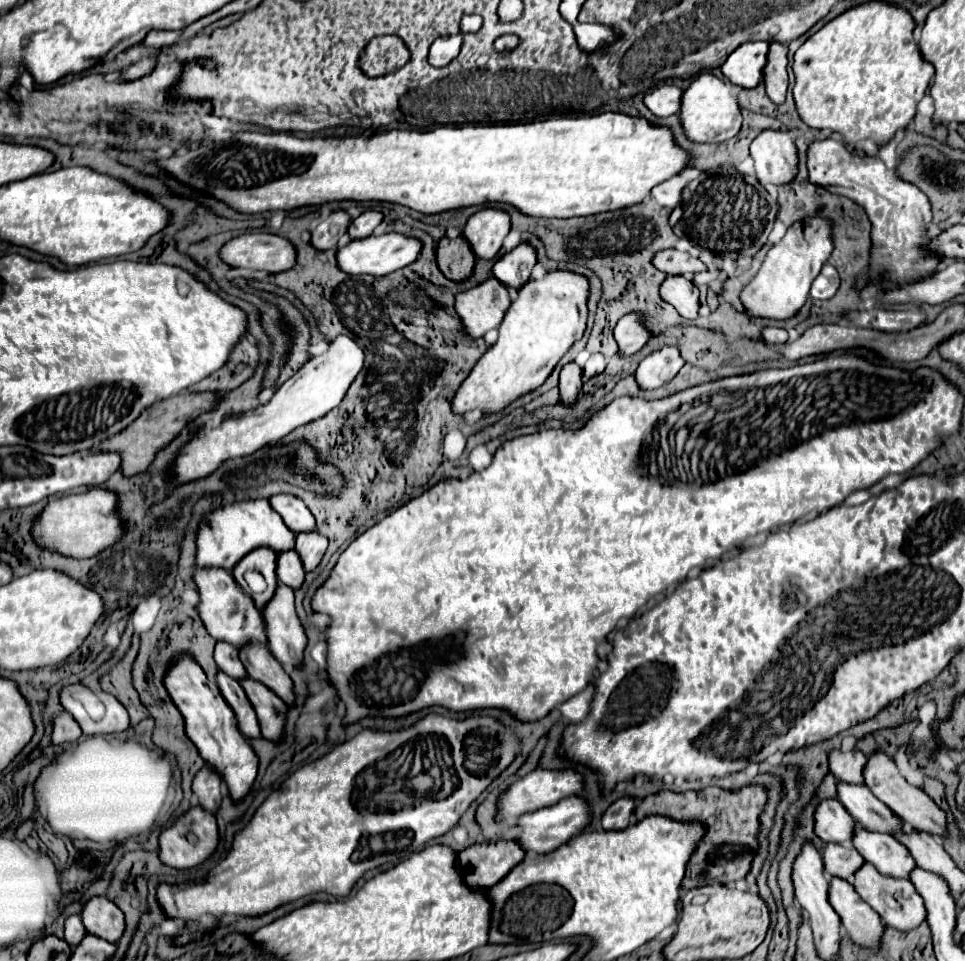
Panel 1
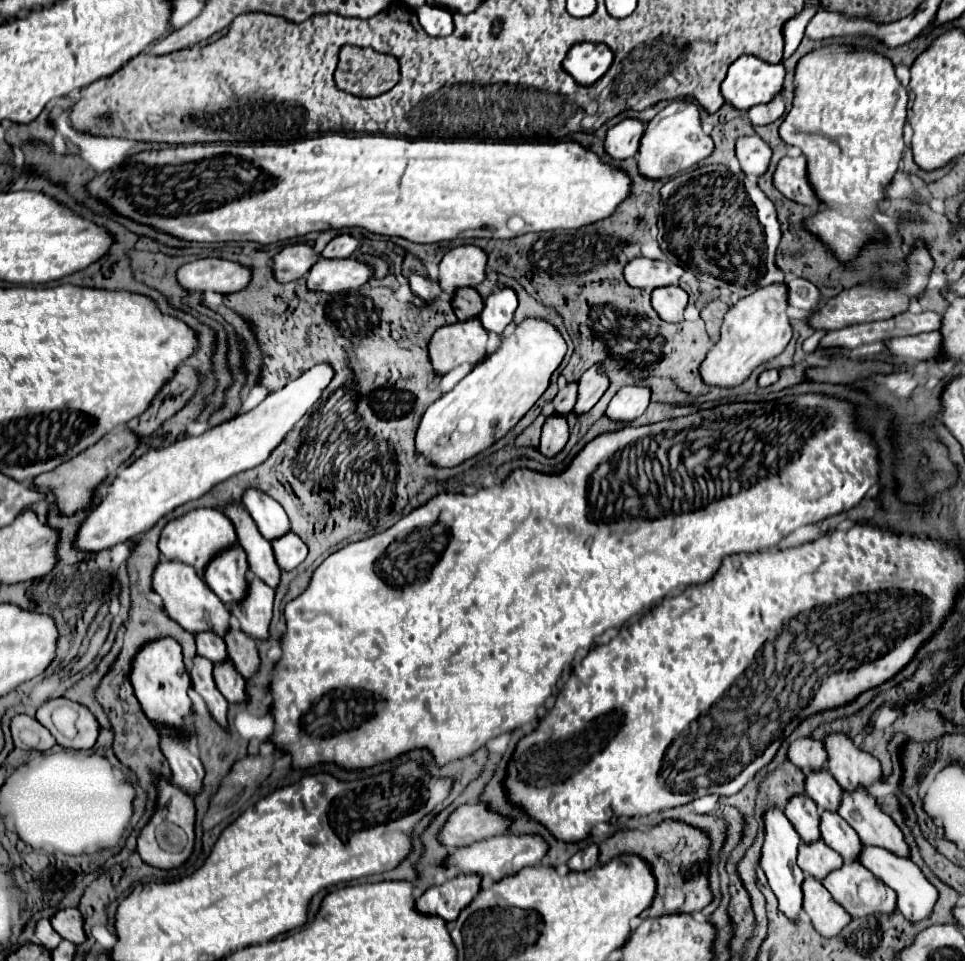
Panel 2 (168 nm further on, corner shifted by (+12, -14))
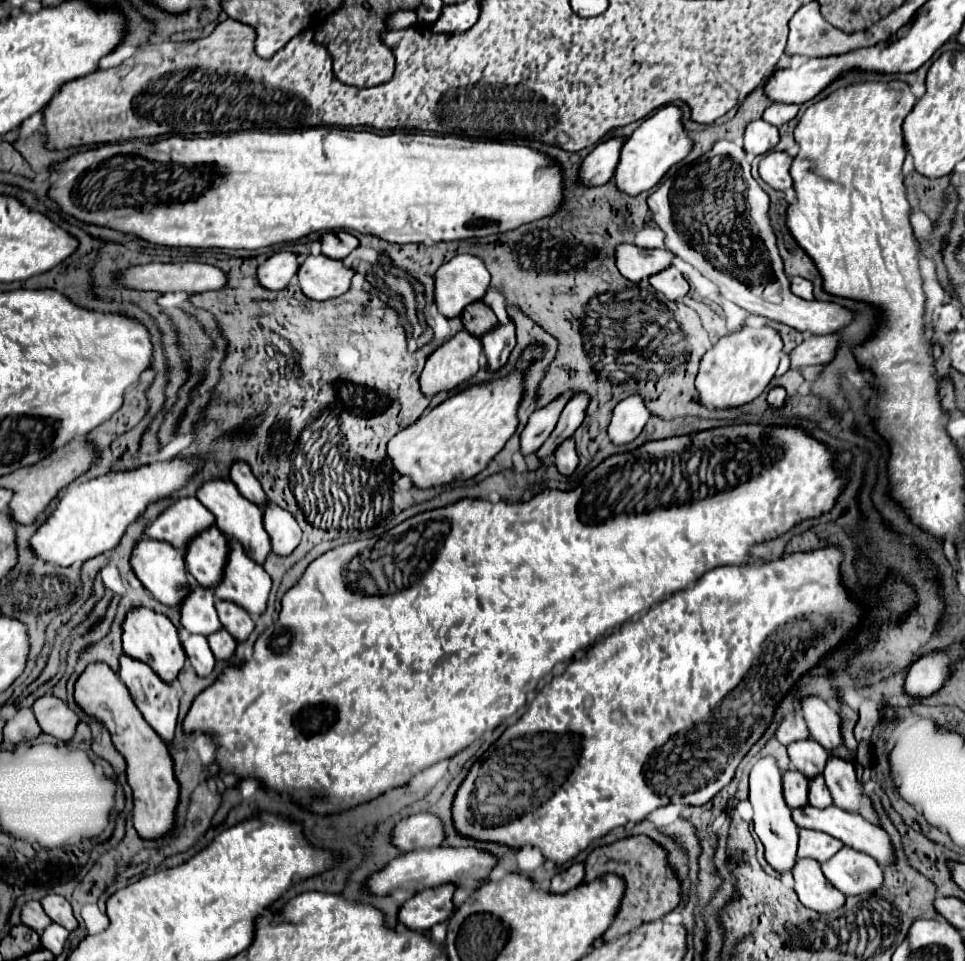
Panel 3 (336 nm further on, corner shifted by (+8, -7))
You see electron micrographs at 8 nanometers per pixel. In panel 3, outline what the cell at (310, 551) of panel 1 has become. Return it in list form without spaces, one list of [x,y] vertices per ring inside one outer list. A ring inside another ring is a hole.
[[[273,503],[263,509],[263,525],[271,535],[271,549],[275,555],[291,555],[301,543],[303,531],[295,517]]]

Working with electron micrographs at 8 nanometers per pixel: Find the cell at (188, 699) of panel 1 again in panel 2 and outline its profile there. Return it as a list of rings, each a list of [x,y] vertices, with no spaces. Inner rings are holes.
[[[165,636],[155,642],[147,642],[147,646],[135,654],[135,662],[131,662],[131,684],[137,700],[143,706],[143,712],[153,724],[169,724],[173,728],[185,730],[183,716],[191,714],[191,700],[187,696],[191,680],[183,664],[181,646],[173,638]]]

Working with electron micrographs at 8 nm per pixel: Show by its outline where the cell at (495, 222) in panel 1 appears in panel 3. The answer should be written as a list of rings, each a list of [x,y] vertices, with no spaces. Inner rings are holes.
[[[455,255],[435,273],[435,299],[445,317],[459,317],[467,303],[483,299],[489,271],[475,255]]]

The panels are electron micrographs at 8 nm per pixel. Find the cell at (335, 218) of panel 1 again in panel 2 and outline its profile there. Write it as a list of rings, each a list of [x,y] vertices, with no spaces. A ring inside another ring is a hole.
[[[293,244],[293,246],[285,246],[281,252],[275,254],[271,268],[273,268],[275,280],[281,284],[287,284],[287,282],[303,280],[317,260],[319,260],[319,254],[315,254],[311,246]]]

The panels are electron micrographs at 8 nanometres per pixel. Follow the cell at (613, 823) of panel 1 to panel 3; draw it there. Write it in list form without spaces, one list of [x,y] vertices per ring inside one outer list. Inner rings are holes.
[[[573,863],[571,867],[567,867],[565,871],[559,871],[553,881],[551,881],[551,891],[555,893],[563,893],[563,891],[569,891],[573,887],[577,887],[585,877],[585,865],[583,863]]]

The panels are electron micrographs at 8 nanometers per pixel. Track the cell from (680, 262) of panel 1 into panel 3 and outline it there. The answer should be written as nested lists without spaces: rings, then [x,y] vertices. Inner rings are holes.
[[[619,245],[617,269],[633,283],[649,279],[651,275],[671,267],[673,253],[667,249],[641,249],[637,245]]]

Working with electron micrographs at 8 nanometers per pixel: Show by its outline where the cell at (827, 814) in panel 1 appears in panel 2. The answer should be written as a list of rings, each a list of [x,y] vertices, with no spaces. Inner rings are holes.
[[[795,794],[785,806],[785,816],[795,826],[803,842],[815,842],[821,838],[819,832],[819,808],[807,794]]]

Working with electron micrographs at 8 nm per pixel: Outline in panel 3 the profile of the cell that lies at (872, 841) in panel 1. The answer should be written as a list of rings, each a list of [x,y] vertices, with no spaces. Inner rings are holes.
[[[819,777],[819,779],[813,779],[813,781],[809,783],[809,787],[811,787],[811,797],[809,797],[809,803],[811,803],[813,807],[825,809],[825,807],[833,805],[831,793],[829,793],[829,789],[827,789],[827,785],[823,783],[823,779],[821,779],[821,777]]]

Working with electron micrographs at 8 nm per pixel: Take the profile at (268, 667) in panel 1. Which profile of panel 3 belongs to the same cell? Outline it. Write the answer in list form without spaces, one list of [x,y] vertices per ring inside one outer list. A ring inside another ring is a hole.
[[[215,599],[215,609],[219,613],[223,629],[227,629],[233,635],[233,639],[237,639],[239,643],[249,639],[255,623],[247,615],[247,611],[243,611],[243,607],[239,607],[235,603],[227,603],[223,599]]]

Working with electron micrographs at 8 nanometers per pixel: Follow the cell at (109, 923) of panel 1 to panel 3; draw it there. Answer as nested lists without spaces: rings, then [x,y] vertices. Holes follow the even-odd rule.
[[[47,895],[45,899],[41,899],[41,905],[43,905],[47,915],[55,923],[63,925],[67,931],[75,931],[77,929],[77,919],[73,917],[71,903],[65,897],[61,897],[61,895]]]

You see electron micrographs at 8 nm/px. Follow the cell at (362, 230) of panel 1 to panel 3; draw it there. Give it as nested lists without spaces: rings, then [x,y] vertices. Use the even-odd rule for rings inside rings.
[[[327,231],[321,237],[321,245],[323,245],[323,255],[331,259],[345,259],[359,245],[359,241],[355,235],[347,231]]]

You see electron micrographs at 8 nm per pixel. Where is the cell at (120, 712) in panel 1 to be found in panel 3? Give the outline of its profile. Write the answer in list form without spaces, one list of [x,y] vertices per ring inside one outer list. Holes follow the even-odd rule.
[[[45,695],[35,701],[33,711],[43,733],[53,735],[61,741],[73,739],[75,729],[79,725],[79,717],[69,709],[65,701],[57,699],[55,695]]]

